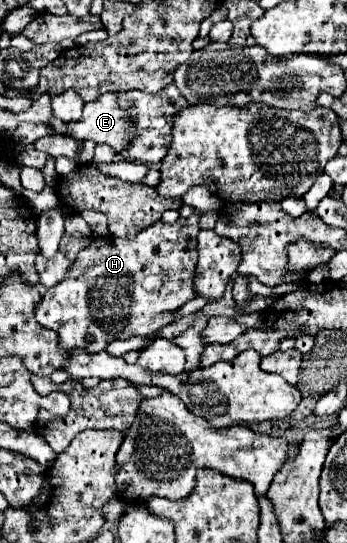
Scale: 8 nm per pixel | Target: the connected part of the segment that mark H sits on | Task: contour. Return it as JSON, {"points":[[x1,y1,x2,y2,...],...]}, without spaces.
{"points":[[192,213,188,219,180,217,174,225,158,221,142,229,142,233,138,233,138,237,134,239,118,239,114,235,94,239,90,247,79,252,68,275,56,287,46,291,36,309,38,323,54,329,60,335,62,351,84,347,90,353,104,351,108,343,114,339,130,339,134,335,148,337,156,333,160,327,172,323,174,313,184,303,196,297,194,291,194,275,198,261,196,235,200,231,200,225,196,223,198,223,196,213]]}

